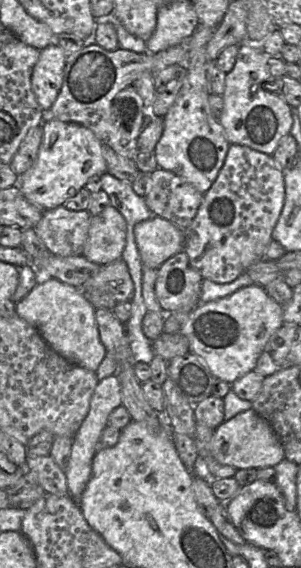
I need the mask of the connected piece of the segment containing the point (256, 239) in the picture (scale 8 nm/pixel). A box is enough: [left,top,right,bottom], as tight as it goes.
[185,144,285,283]

